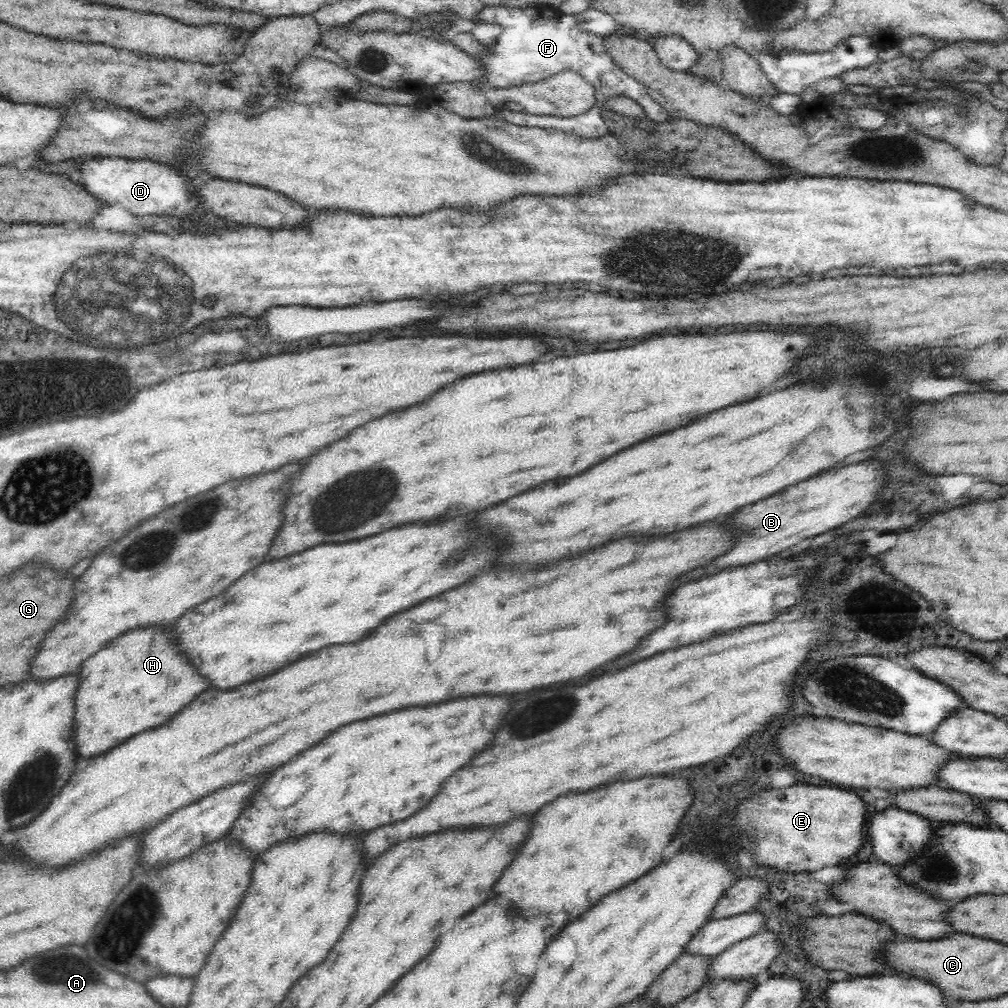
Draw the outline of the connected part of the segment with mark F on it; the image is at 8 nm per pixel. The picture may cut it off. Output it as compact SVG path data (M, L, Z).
M485 6L470 21L473 23L492 23L502 27L501 35L493 52L479 59L487 75L483 81L475 82L478 89L492 86L509 89L527 84L539 83L564 71L572 71L583 76L595 88L594 106L585 113L560 117L554 115L526 114L510 110L496 111L493 117L518 126L557 128L566 134L580 138L600 138L608 131L603 119L603 112L609 110L605 102L612 97L628 97L642 107L642 116L654 122L670 121L672 117L650 95L646 85L626 74L605 48L605 39L582 30L572 15L565 15L550 6L506 8L503 6Z

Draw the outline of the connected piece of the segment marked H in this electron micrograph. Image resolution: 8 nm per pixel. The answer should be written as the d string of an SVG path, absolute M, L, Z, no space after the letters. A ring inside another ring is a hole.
M162 627L126 632L110 641L108 648L86 658L77 674L74 742L82 758L100 756L134 734L162 726L208 686L208 680L204 680L194 666L188 666L184 656L172 644L170 630ZM152 700L162 700L164 704L146 704Z

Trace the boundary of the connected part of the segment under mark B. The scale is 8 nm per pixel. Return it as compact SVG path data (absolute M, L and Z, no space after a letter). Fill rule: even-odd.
M872 462L850 464L846 468L832 470L828 474L814 476L794 486L788 486L786 490L766 500L744 506L730 518L730 526L740 536L740 540L730 550L720 554L720 558L712 560L708 566L690 570L690 574L686 576L702 578L702 576L718 574L718 570L754 564L773 557L792 544L842 526L844 522L856 518L864 508L868 508L872 500L878 498L876 494L880 494L880 490L884 488L884 480L886 480L886 470L878 462L876 464Z

